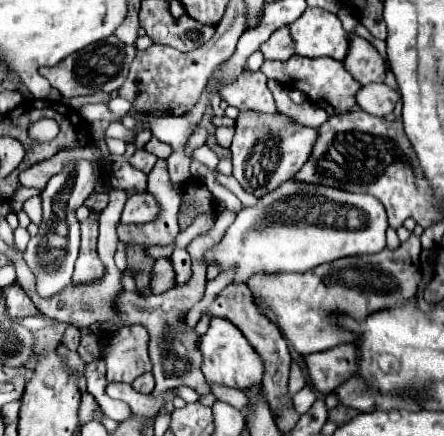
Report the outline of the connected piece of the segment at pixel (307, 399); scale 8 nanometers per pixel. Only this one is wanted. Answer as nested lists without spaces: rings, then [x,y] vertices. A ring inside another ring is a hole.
[[[306,385],[302,391],[298,391],[296,395],[294,395],[294,409],[300,413],[300,415],[304,415],[308,409],[310,409],[310,405],[316,401],[316,395],[314,395],[314,391]]]

